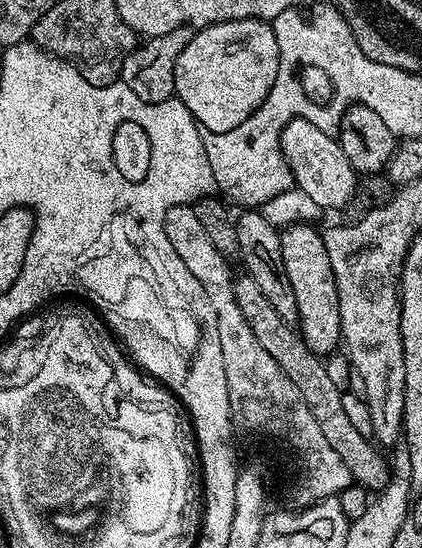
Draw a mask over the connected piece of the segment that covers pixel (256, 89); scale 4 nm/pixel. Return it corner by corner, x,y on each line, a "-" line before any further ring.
266,20
223,21
200,28
179,55
175,95
206,132
227,133
243,125
263,105
278,69
279,45

